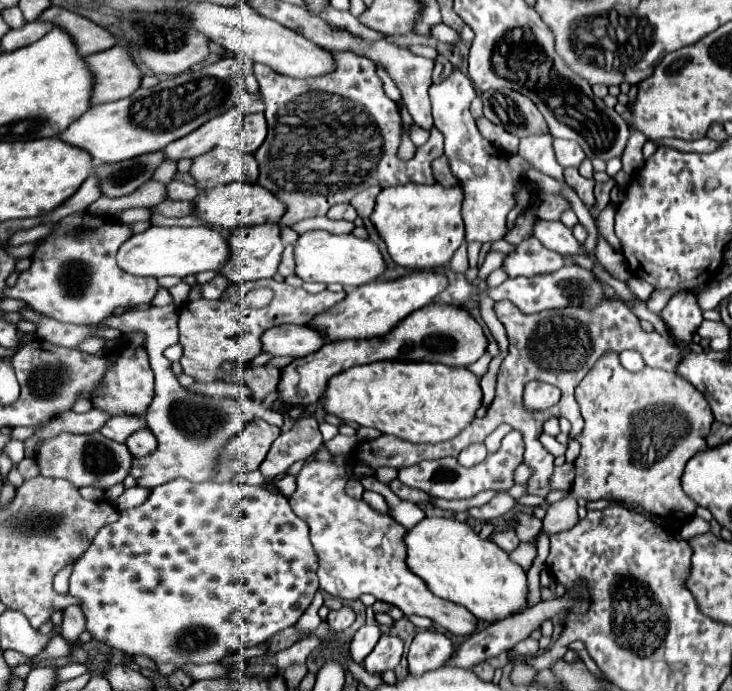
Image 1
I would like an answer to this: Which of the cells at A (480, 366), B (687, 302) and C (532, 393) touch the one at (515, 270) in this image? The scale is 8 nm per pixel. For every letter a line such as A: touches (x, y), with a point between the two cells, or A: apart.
A: apart
B: apart
C: apart

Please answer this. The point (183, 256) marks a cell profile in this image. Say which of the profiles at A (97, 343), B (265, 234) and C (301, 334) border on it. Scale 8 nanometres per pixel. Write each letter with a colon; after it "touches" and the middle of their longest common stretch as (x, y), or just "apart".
A: apart
B: touches (229, 254)
C: apart

